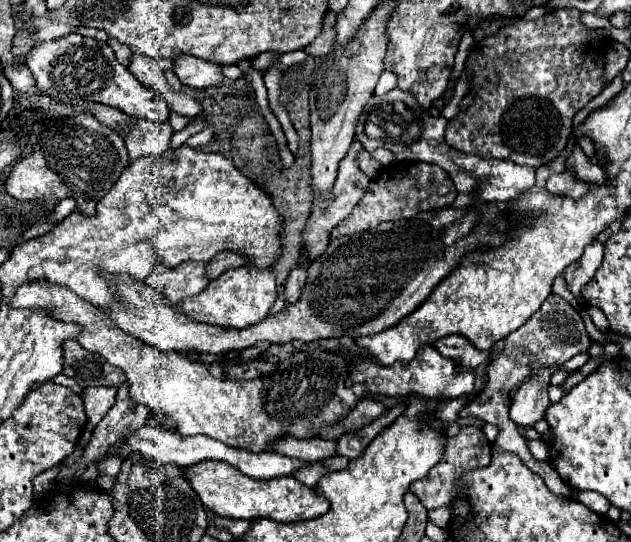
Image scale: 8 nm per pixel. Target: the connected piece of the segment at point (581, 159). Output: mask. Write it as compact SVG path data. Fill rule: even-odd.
M576 150L576 152L570 156L568 162L570 162L570 166L576 168L576 172L578 172L578 176L580 176L582 180L588 180L588 182L600 182L600 184L606 182L604 170L602 170L600 166L592 164L592 162L584 156L582 150Z

